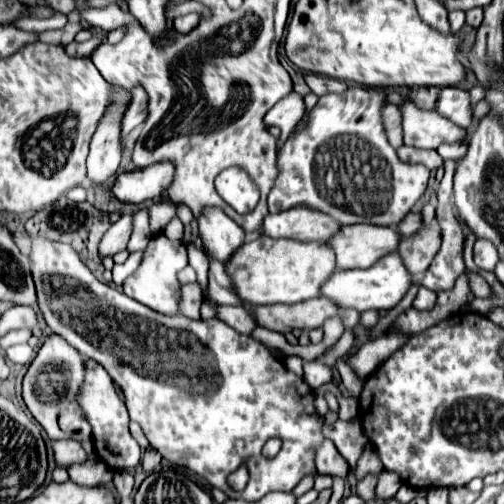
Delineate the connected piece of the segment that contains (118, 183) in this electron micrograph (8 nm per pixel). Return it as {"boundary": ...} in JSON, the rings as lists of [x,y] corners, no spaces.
{"boundary":[[[161,162],[143,170],[121,172],[117,174],[115,184],[111,186],[111,194],[119,202],[141,204],[145,200],[155,200],[161,192],[165,192],[171,184],[173,166],[169,162]]]}

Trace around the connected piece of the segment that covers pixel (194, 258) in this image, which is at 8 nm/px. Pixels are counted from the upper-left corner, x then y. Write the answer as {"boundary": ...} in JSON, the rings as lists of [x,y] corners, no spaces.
{"boundary":[[[193,242],[187,244],[189,246],[189,264],[195,268],[197,272],[197,282],[203,290],[203,300],[207,300],[207,272],[209,272],[209,264],[207,264],[207,258],[201,250],[197,250],[193,246]]]}

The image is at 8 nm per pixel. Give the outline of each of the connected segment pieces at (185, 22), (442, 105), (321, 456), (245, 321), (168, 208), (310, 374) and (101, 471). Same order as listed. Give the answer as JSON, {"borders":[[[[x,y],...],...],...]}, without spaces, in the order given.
{"borders":[[[[189,14],[189,16],[183,16],[183,18],[175,18],[173,20],[173,26],[179,30],[179,32],[191,32],[195,26],[199,24],[199,16],[197,14]]],[[[455,86],[443,88],[437,100],[437,112],[453,120],[453,124],[457,124],[459,128],[465,128],[467,132],[471,130],[473,118],[471,118],[471,100],[467,90],[461,90]]],[[[325,440],[321,444],[321,448],[317,448],[317,472],[319,474],[327,474],[327,476],[339,476],[339,478],[347,478],[351,472],[351,466],[347,464],[347,460],[337,452],[337,448],[333,448],[331,440]]],[[[215,306],[215,318],[223,320],[225,324],[243,334],[249,334],[255,328],[251,314],[243,306]]],[[[155,202],[147,210],[149,210],[149,222],[151,222],[151,232],[153,234],[159,234],[167,226],[167,222],[175,216],[175,204],[173,202],[169,202],[169,204]]],[[[317,360],[305,362],[303,364],[303,370],[305,370],[305,380],[307,380],[307,384],[313,390],[317,390],[321,384],[333,380],[333,368],[331,366],[325,366],[325,364],[317,362]]],[[[89,458],[83,464],[71,464],[67,466],[67,472],[69,478],[81,486],[101,486],[109,484],[113,478],[113,470],[99,458]]]]}

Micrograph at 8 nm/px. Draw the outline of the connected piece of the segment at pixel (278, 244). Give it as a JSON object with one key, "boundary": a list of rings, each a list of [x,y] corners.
{"boundary":[[[257,236],[251,242],[245,242],[233,256],[229,264],[225,264],[225,272],[229,274],[235,292],[243,304],[297,304],[309,298],[319,296],[319,286],[335,272],[335,256],[333,250],[325,242],[297,242],[289,238],[265,238]]]}

